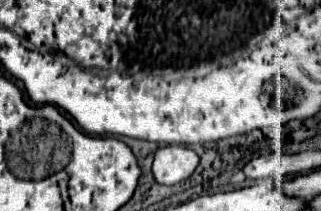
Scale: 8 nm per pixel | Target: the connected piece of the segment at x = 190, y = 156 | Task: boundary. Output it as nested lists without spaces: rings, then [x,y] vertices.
[[[166,145],[158,147],[152,163],[152,173],[156,183],[176,185],[186,181],[198,167],[198,155],[186,145]]]

